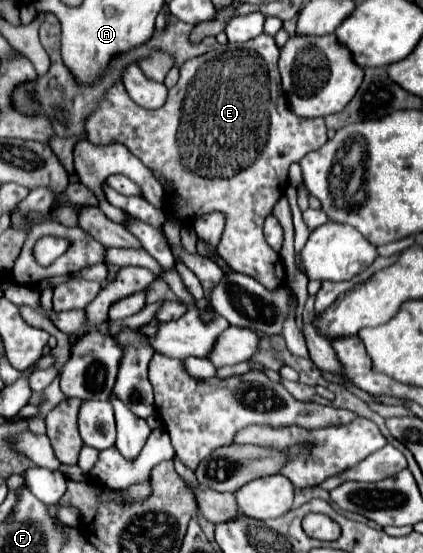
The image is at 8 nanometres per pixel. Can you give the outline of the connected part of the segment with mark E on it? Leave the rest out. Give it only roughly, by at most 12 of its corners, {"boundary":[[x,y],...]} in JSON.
{"boundary":[[260,34],[184,62],[158,110],[116,84],[86,122],[226,216],[230,270],[282,286],[262,234],[328,140],[292,114]]}

